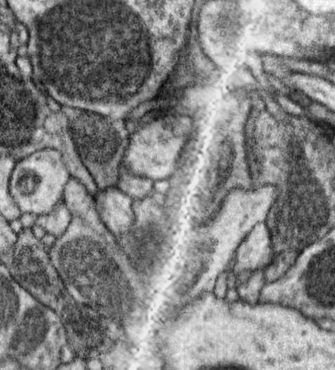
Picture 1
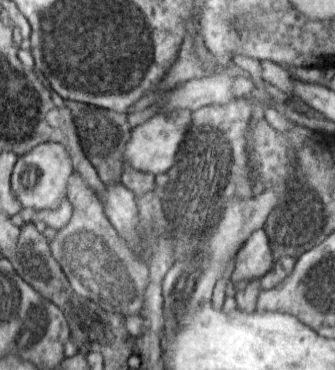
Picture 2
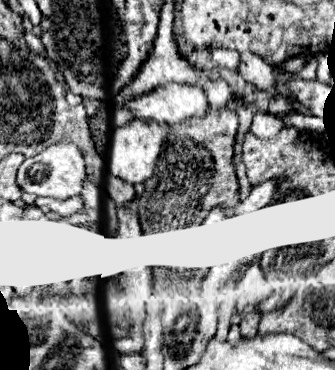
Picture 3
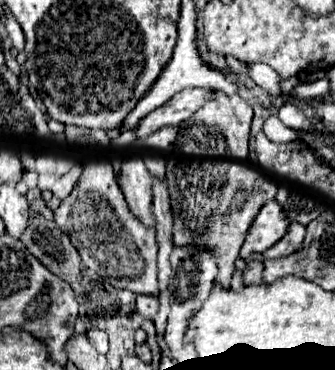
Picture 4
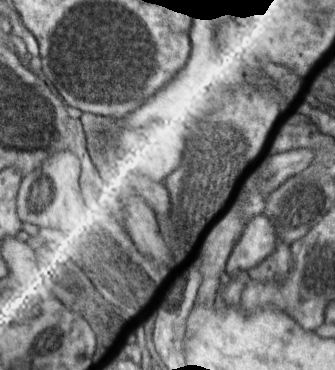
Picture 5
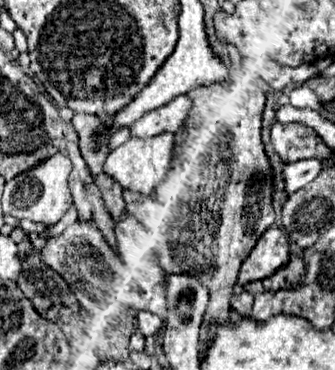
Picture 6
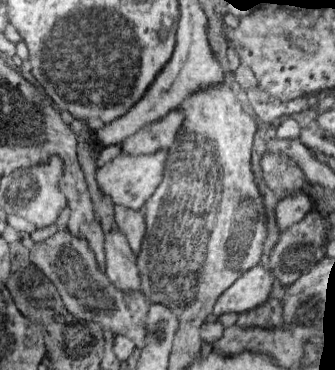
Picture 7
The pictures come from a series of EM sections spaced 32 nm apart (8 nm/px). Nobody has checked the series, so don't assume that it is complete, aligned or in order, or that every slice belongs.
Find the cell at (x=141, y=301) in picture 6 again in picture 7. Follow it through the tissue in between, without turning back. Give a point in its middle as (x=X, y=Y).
(x=67, y=262)

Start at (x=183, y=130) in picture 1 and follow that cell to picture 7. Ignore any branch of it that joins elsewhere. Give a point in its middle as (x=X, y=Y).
(x=130, y=179)

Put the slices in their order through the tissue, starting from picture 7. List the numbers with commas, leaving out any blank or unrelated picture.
7, 6, 5, 4, 3, 2, 1

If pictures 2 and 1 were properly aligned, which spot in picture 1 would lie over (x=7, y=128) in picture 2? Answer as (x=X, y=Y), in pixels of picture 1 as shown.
(x=5, y=135)

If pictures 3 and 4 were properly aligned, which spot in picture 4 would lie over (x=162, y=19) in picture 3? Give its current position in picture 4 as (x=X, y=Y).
(x=180, y=34)

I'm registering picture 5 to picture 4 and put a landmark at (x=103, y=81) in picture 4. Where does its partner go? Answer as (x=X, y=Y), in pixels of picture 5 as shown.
(x=114, y=78)

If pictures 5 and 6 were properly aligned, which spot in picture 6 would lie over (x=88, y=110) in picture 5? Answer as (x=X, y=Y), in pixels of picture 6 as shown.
(x=79, y=109)

